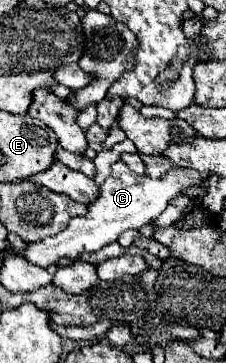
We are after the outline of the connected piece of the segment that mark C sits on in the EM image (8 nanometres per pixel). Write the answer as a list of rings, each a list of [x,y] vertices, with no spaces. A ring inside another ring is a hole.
[[[120,160],[112,166],[110,178],[100,186],[100,196],[96,202],[88,206],[88,212],[84,216],[72,218],[66,230],[62,230],[58,236],[28,244],[24,258],[28,258],[32,264],[40,268],[50,268],[50,266],[56,266],[56,262],[64,256],[78,258],[82,252],[96,252],[102,246],[118,240],[118,236],[124,230],[142,228],[150,224],[154,218],[158,218],[166,210],[170,200],[174,200],[176,196],[182,196],[192,186],[198,186],[198,188],[206,186],[206,178],[208,176],[200,176],[200,172],[196,172],[194,168],[174,166],[162,178],[152,180],[148,176],[138,176]]]

